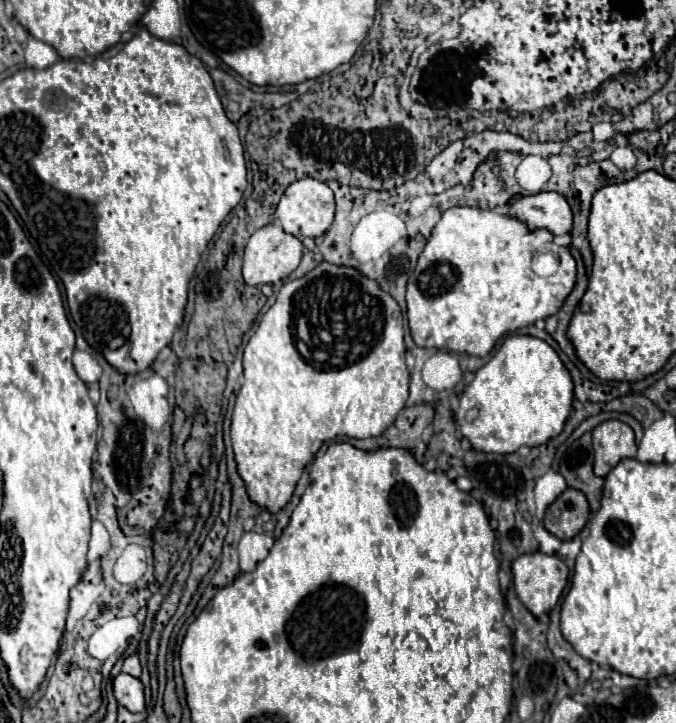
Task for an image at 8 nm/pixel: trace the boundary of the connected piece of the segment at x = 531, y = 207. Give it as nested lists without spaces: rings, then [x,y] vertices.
[[[542,192],[536,196],[518,196],[510,204],[510,216],[520,218],[530,230],[546,228],[552,234],[566,234],[572,230],[572,210],[558,192]]]

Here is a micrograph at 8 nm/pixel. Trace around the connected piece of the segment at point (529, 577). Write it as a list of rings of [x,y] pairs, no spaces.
[[[534,552],[534,554],[524,554],[514,560],[512,564],[512,574],[514,574],[514,590],[520,598],[520,602],[534,614],[540,616],[544,612],[550,612],[562,590],[568,584],[568,568],[558,556],[548,556],[544,552]]]

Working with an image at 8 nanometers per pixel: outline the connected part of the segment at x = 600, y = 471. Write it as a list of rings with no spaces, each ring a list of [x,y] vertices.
[[[606,420],[592,430],[594,474],[606,476],[622,458],[636,458],[634,432],[620,420]]]

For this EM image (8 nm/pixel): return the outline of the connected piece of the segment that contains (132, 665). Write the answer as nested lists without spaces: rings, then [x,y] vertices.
[[[128,656],[128,658],[124,660],[122,672],[126,672],[126,674],[130,674],[130,676],[140,678],[140,674],[142,674],[142,666],[140,666],[140,662],[138,662],[138,656]]]

